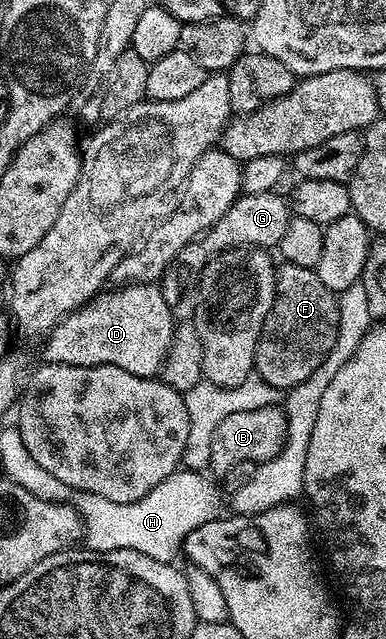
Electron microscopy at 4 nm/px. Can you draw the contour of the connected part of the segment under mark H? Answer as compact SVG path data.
M178 468L167 480L163 480L163 484L159 484L159 488L151 488L151 492L143 496L143 500L135 500L131 504L121 504L94 494L78 493L75 509L81 515L84 545L91 550L134 550L143 552L160 562L172 563L173 557L182 553L185 538L192 530L222 517L221 494L223 495L223 490L218 483L217 487L208 478L209 476L208 473L200 470Z

